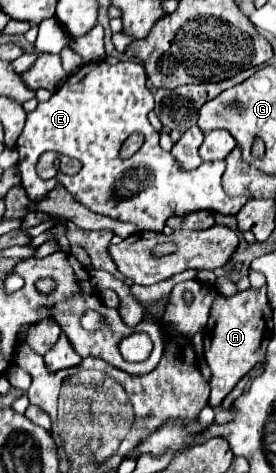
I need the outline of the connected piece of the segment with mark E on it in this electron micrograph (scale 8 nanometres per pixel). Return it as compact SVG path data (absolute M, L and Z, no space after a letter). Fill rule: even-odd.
M91 62L71 74L65 86L47 102L39 102L37 108L27 114L25 128L17 140L17 168L27 196L41 200L61 184L91 212L153 232L161 232L169 216L185 216L197 210L237 214L251 196L229 198L225 194L221 186L225 160L203 162L195 170L183 170L171 152L159 146L159 134L147 120L147 114L153 110L153 94L145 82L145 70L137 62L117 62L115 66ZM133 132L145 134L145 144L133 158L121 160L119 148ZM43 152L67 154L69 158L77 158L83 166L75 176L63 178L63 182L41 180L35 172L35 164Z

